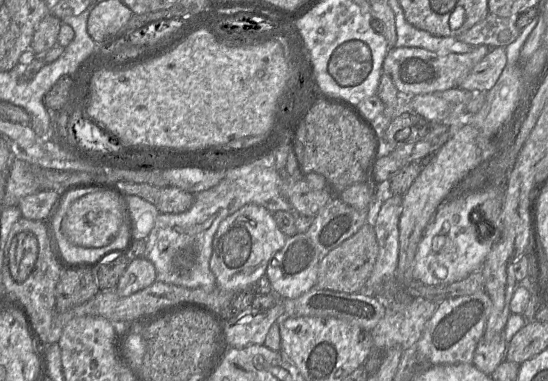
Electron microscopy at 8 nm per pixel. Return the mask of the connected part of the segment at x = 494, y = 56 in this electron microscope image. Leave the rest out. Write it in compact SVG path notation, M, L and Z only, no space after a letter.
M505 47L491 48L490 52L461 80L458 88L487 93L494 87L506 65Z

